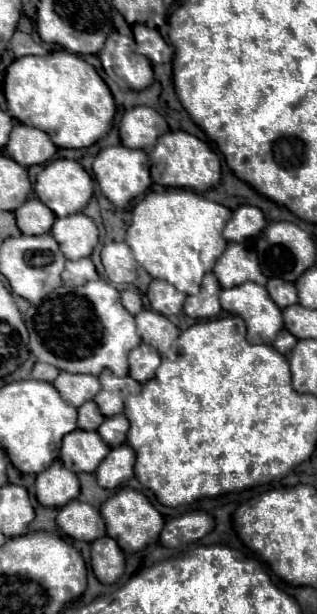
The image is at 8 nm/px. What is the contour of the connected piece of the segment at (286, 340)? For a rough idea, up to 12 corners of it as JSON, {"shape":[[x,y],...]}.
{"shape":[[281,329],[273,347],[289,355],[297,337],[293,337],[287,329]]}

